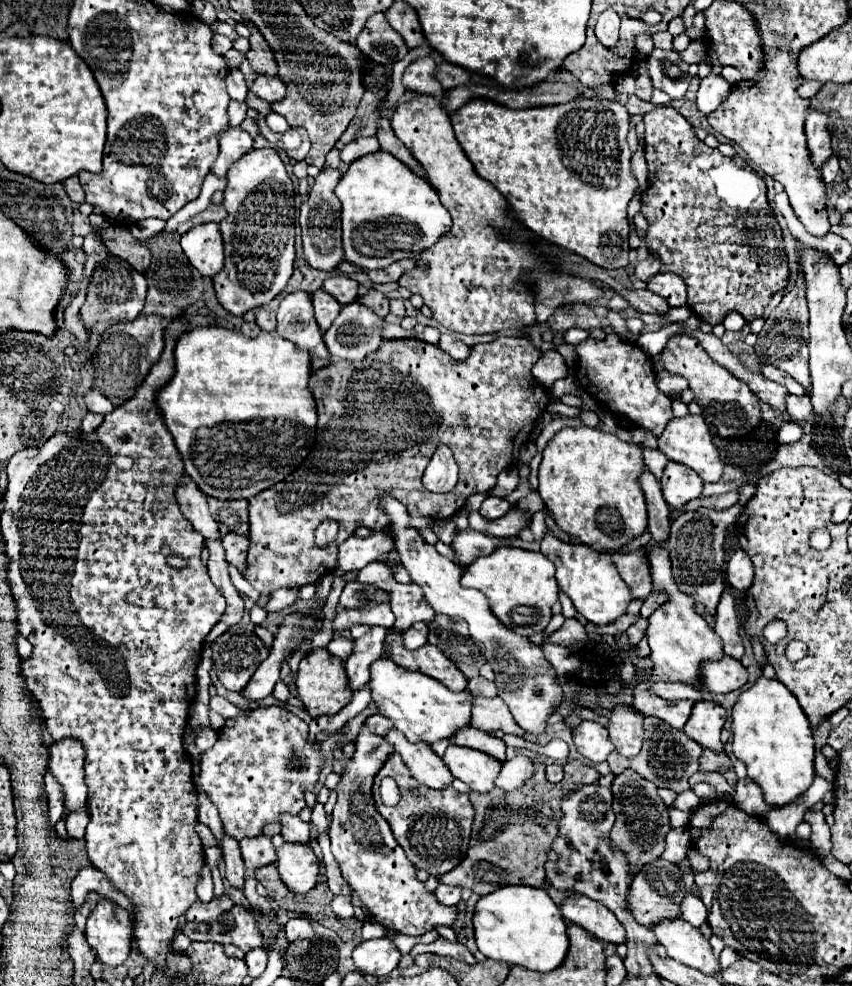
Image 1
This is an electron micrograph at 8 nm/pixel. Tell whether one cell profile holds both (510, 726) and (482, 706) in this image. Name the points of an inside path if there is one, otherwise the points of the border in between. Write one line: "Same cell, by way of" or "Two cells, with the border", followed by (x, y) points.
Same cell, by way of (494, 716)

